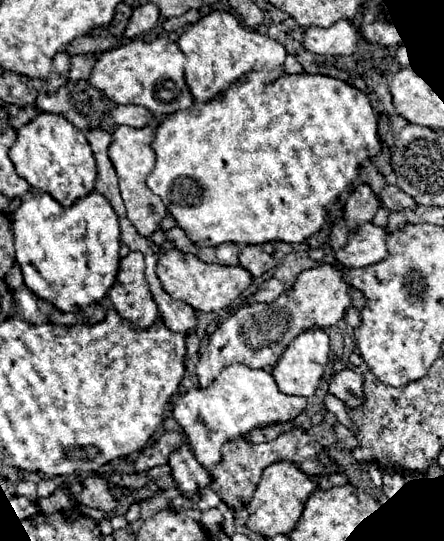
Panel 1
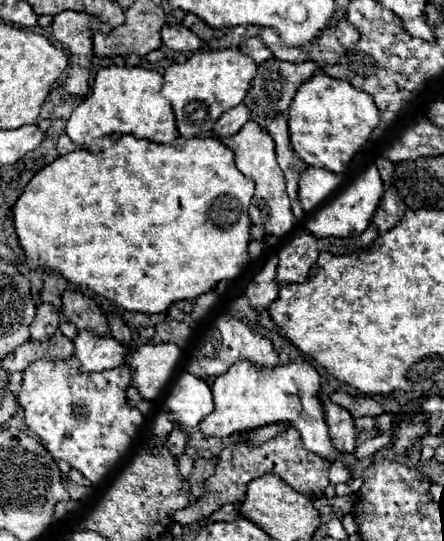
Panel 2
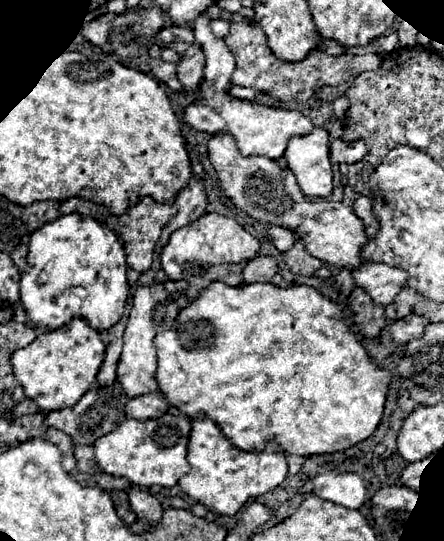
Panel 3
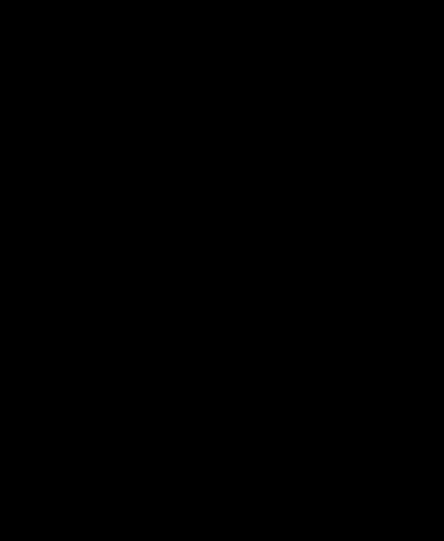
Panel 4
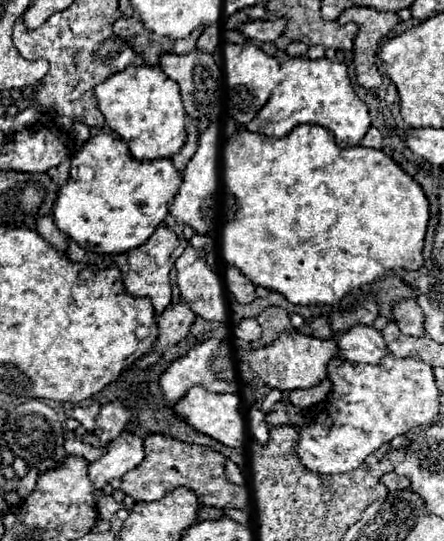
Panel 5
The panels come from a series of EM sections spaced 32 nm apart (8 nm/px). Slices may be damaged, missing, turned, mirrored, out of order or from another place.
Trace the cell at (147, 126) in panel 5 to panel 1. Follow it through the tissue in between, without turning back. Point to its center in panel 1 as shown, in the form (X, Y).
(53, 154)

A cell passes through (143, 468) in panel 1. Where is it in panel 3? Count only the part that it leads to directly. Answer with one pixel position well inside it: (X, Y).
(164, 71)

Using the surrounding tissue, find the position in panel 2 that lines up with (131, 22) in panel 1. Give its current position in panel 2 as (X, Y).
(191, 35)

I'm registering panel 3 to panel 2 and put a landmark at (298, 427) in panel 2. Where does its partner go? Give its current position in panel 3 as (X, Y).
(228, 82)

